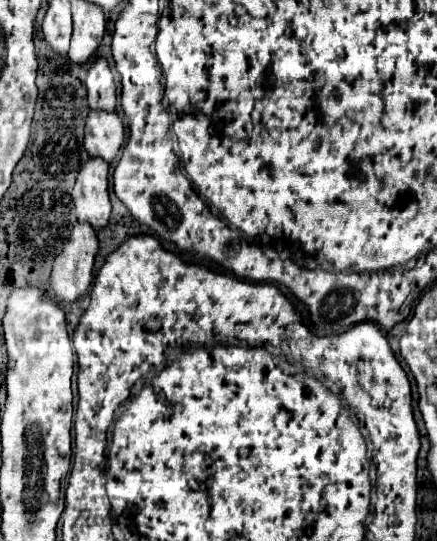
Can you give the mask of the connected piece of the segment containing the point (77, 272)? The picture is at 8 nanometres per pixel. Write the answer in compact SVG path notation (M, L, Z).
M76 222L72 234L52 266L52 290L58 302L74 302L92 284L94 256L98 252L96 232L88 222Z

